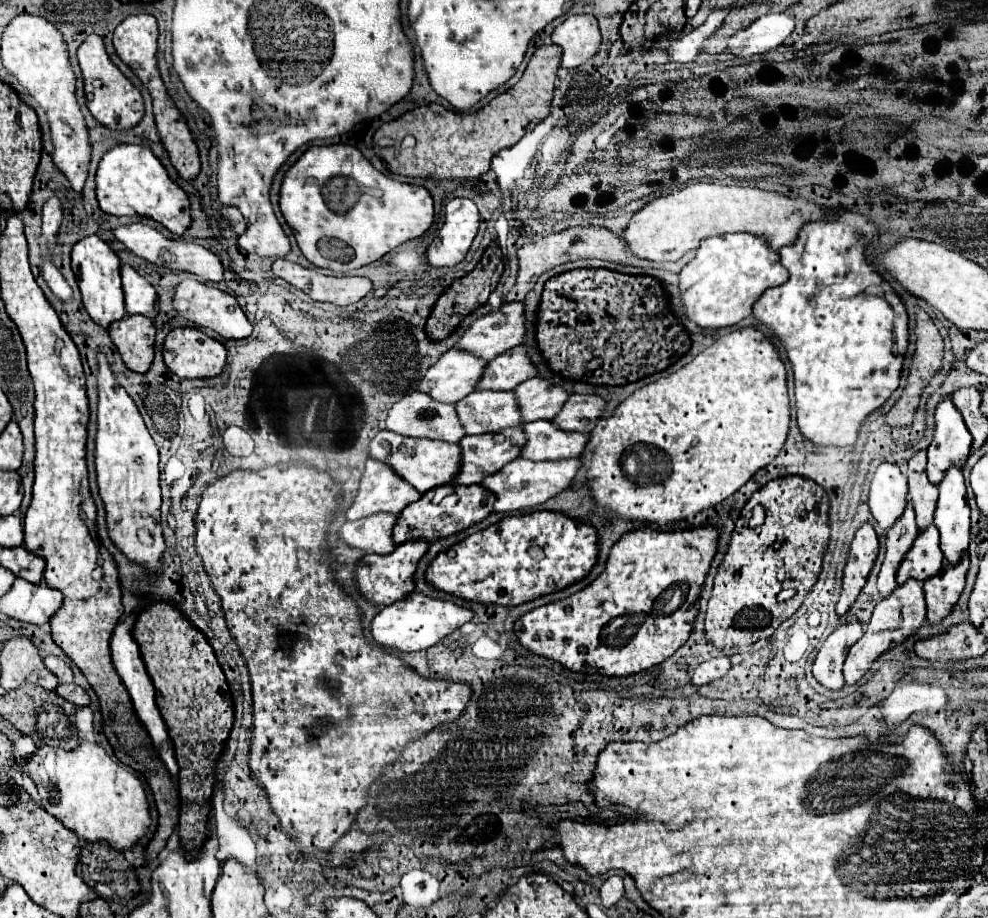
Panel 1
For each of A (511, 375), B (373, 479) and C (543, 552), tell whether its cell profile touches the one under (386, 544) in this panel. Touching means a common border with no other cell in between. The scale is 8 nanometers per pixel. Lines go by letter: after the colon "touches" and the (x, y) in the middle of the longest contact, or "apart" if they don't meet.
A: apart
B: touches (373, 514)
C: apart

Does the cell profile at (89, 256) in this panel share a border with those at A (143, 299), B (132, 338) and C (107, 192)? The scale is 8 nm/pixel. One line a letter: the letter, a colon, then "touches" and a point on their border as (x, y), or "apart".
A: touches (122, 289)
B: touches (116, 320)
C: apart

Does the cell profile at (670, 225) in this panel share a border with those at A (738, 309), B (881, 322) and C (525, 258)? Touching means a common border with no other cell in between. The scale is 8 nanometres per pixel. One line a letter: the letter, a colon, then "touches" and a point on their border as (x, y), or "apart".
A: touches (739, 232)
B: touches (803, 227)
C: touches (643, 258)

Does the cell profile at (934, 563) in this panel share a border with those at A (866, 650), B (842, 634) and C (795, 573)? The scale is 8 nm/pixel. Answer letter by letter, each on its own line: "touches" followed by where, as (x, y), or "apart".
A: touches (910, 578)
B: apart
C: apart

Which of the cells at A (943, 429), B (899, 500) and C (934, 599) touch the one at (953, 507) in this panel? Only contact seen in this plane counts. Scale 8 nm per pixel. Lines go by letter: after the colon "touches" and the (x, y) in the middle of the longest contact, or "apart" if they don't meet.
A: touches (946, 471)
B: apart
C: touches (957, 562)

